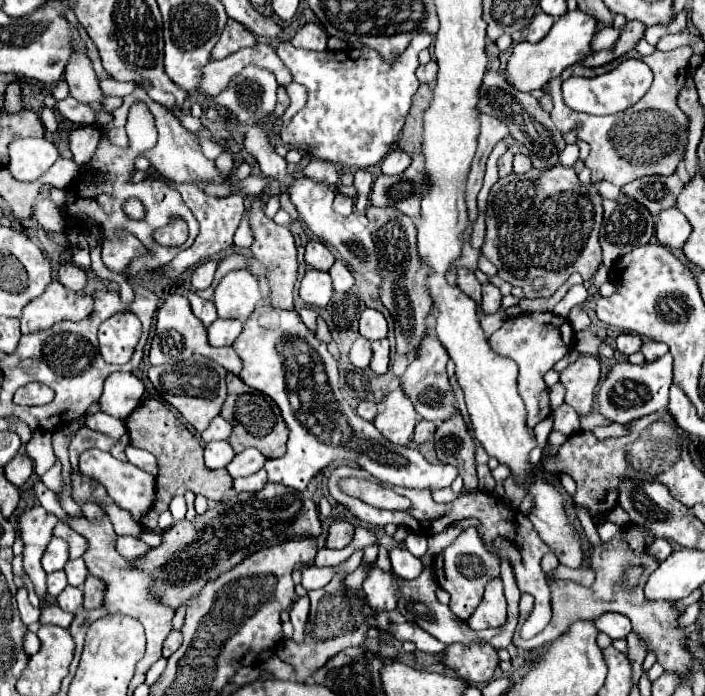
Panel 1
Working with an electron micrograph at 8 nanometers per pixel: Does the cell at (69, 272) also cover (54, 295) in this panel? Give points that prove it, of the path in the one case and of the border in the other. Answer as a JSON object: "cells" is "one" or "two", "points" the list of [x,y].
{"cells":"two","points":[[55,278],[63,285],[63,288],[69,289],[71,292],[74,293],[79,293],[80,295],[85,294]]}

